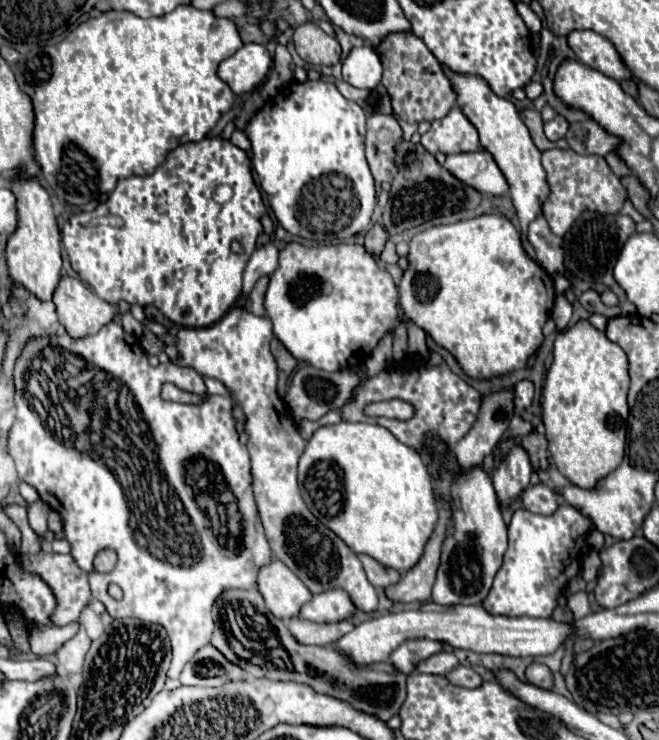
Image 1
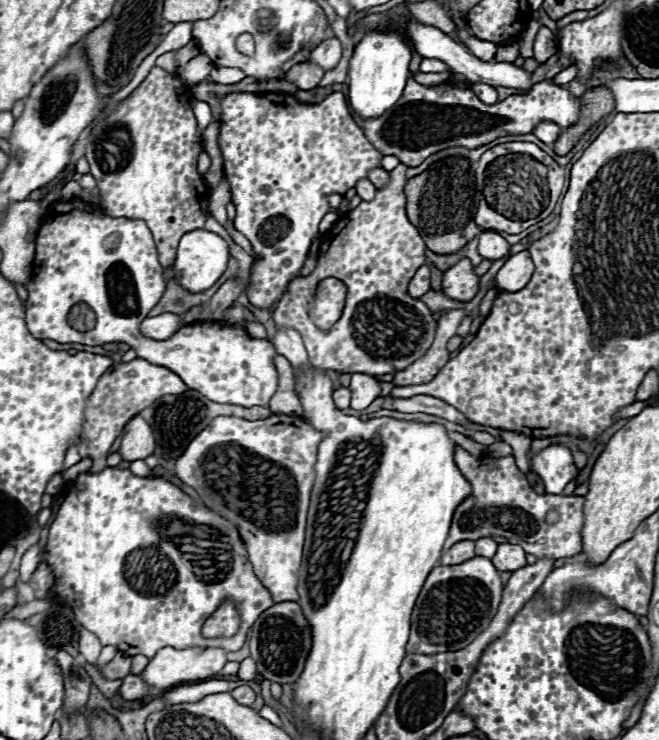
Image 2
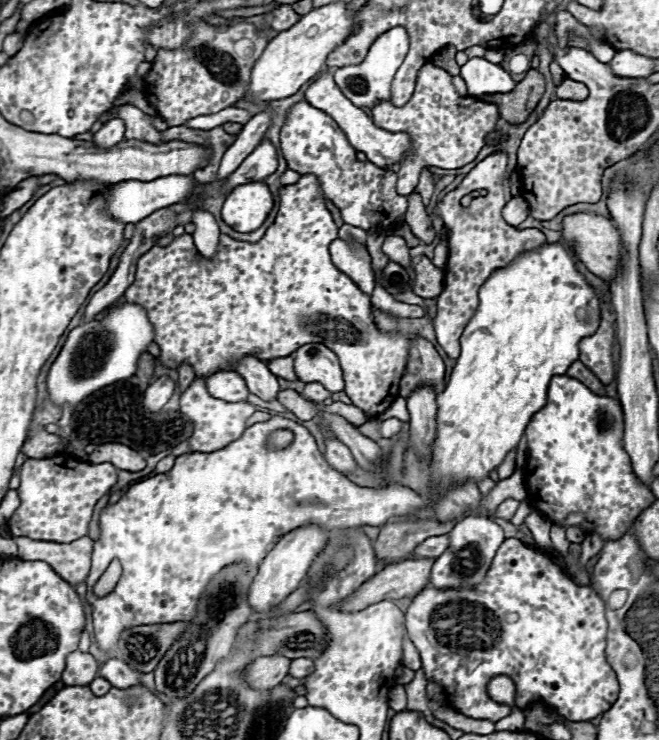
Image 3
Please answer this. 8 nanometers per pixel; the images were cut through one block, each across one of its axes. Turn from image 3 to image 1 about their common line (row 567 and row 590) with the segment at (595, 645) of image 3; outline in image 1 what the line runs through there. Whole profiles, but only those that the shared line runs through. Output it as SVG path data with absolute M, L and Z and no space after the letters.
M560 504L552 516L514 510L508 526L508 550L504 554L504 564L498 570L492 590L482 604L486 612L502 612L502 616L550 618L552 610L556 608L558 592L580 572L582 558L588 552L586 534L588 520L574 506Z

